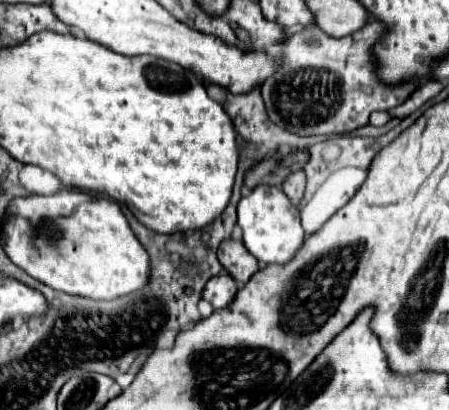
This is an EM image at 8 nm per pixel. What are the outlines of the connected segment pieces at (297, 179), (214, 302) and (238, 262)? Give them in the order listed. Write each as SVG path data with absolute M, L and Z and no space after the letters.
M296 171L288 177L288 181L284 181L284 193L288 195L288 199L294 205L300 205L302 197L304 197L304 187L306 187L306 175L304 171Z
M220 273L206 283L202 299L206 299L214 309L226 309L234 301L236 291L238 291L236 281L228 273Z
M228 239L218 247L218 261L240 285L248 283L248 279L260 269L258 261L248 253L244 243L234 239Z

